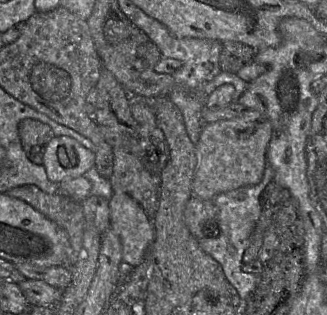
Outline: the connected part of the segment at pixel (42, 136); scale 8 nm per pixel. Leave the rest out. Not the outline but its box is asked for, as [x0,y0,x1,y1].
[18,118,54,165]

